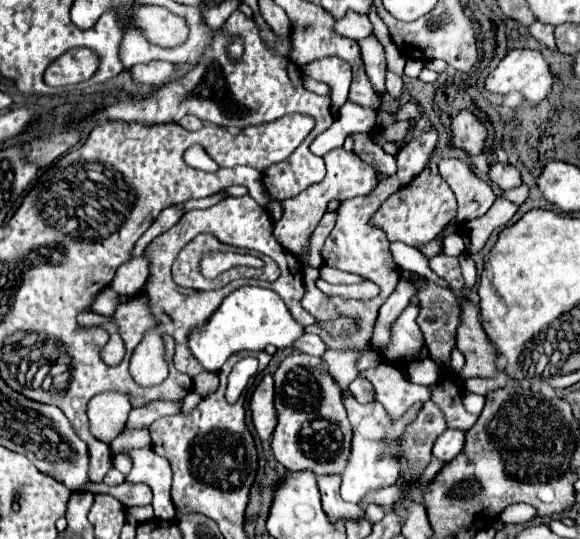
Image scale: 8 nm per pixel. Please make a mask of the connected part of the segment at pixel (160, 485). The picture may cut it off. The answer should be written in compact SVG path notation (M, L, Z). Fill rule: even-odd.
M152 448L123 449L120 453L129 456L133 461L131 473L125 477L125 483L145 483L153 491L153 499L159 499L163 505L163 519L175 517L173 501L169 501L171 489L171 467L165 457L159 457Z

